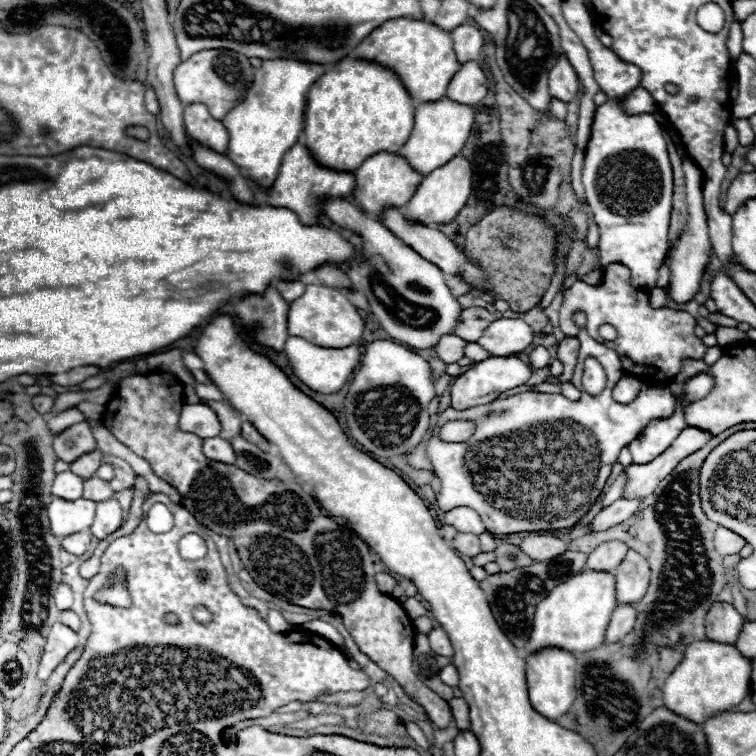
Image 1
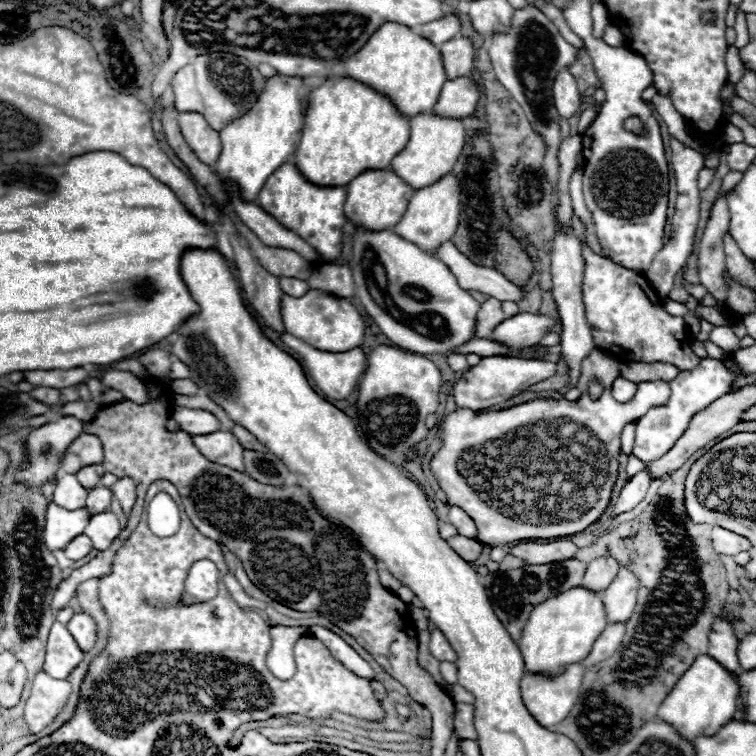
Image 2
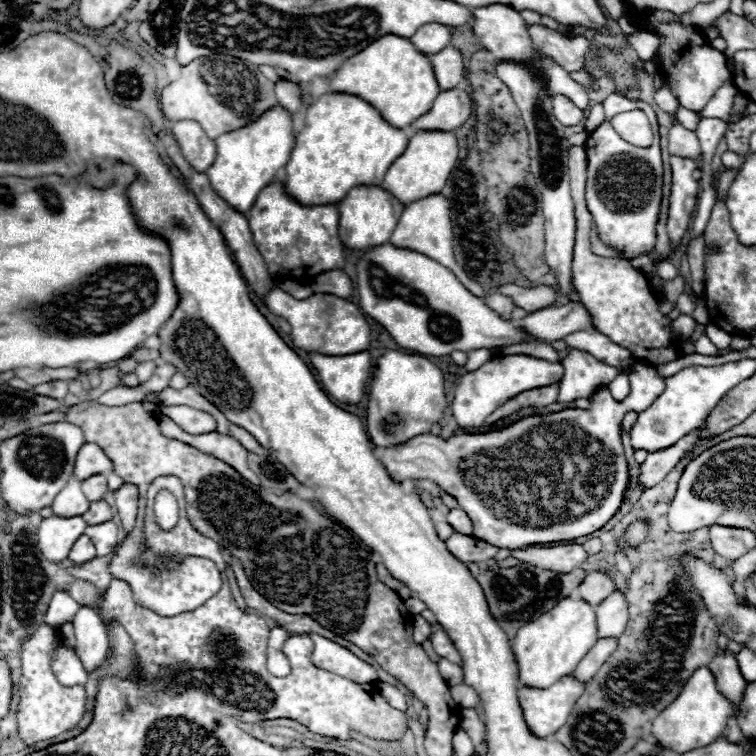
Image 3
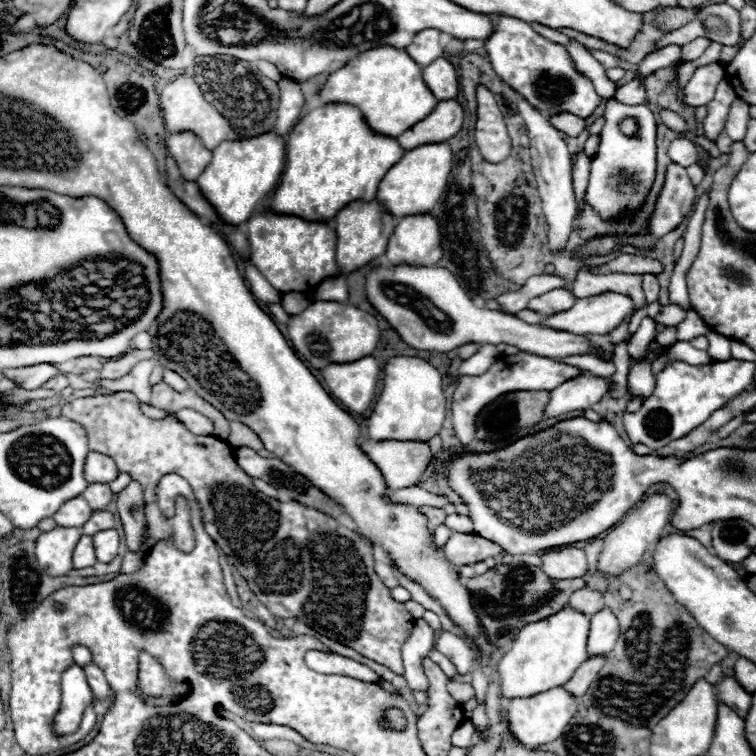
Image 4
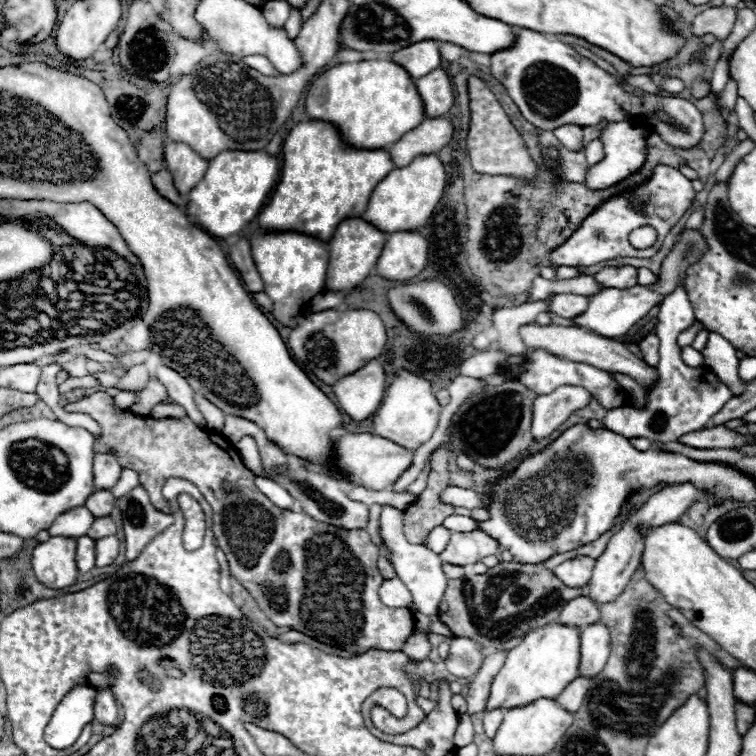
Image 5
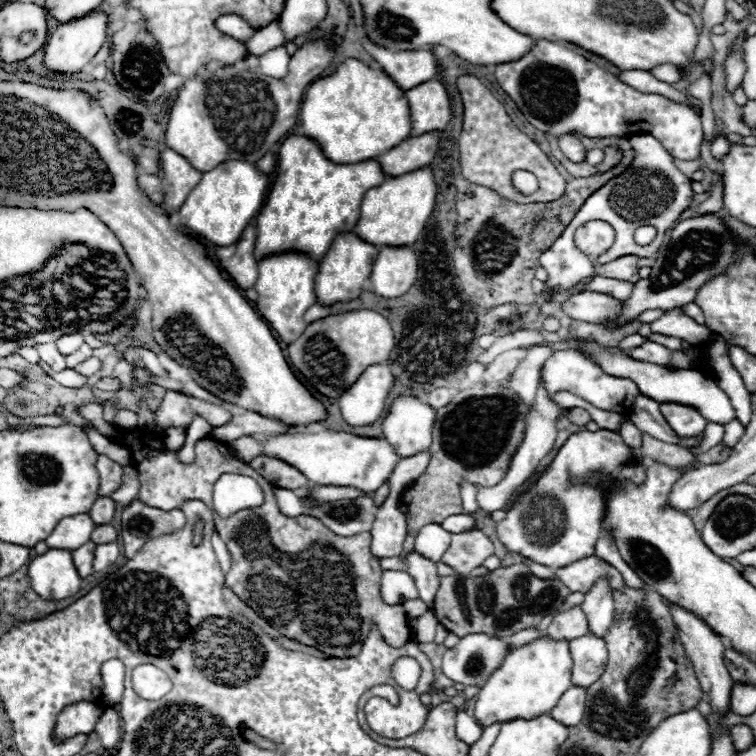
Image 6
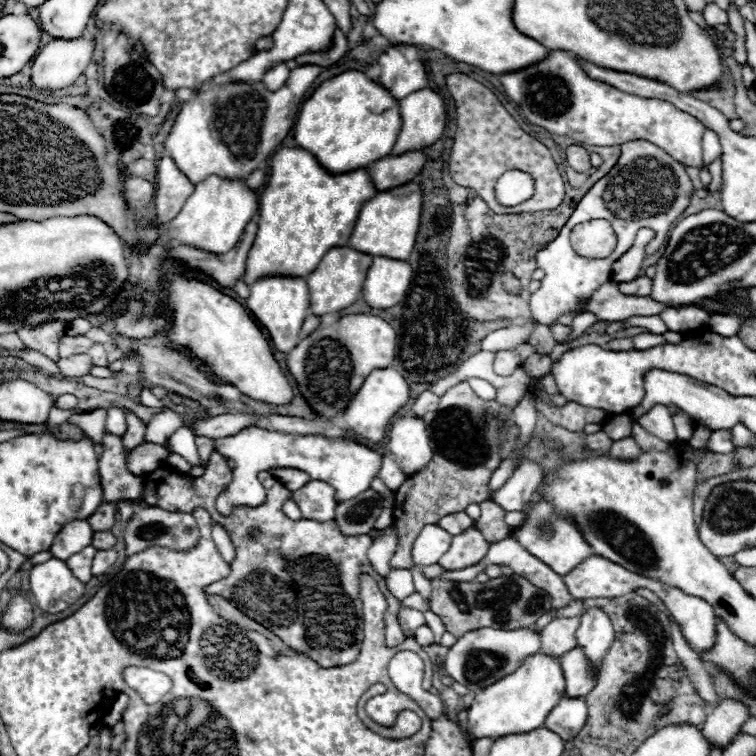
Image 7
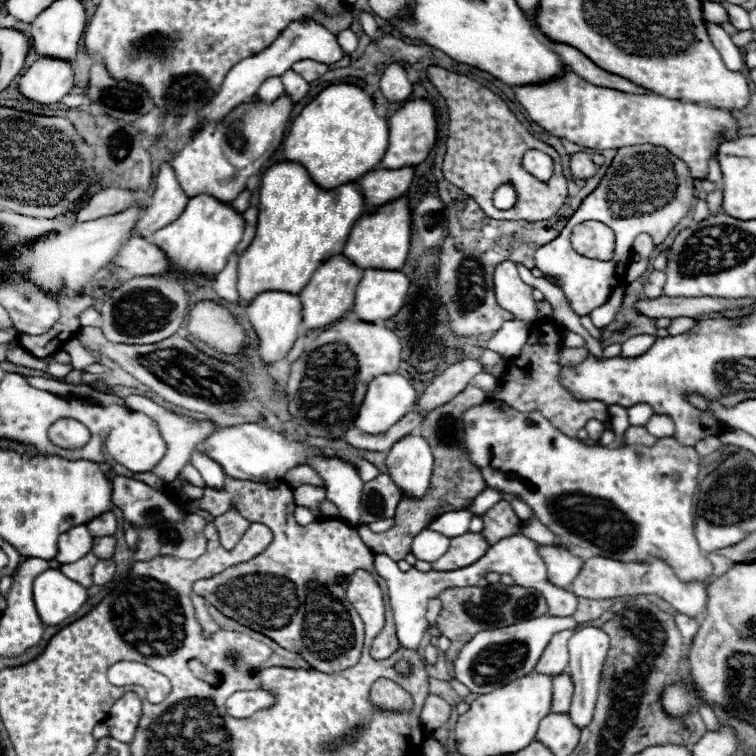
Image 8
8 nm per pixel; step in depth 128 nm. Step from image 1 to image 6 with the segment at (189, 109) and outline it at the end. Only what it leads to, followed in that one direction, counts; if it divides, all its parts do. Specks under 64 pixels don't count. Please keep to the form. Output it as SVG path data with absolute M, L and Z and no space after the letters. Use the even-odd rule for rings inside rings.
M166 148L162 152L162 172L164 172L164 206L166 212L172 216L180 210L186 196L192 192L192 188L200 182L202 174L194 170L180 154Z

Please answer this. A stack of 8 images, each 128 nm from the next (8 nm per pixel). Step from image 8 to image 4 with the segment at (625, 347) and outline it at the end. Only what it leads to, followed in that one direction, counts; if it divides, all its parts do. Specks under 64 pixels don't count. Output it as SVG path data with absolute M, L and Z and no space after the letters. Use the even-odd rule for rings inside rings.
M689 310L686 318L676 326L676 340L692 340L708 332L709 327L705 322L694 312Z

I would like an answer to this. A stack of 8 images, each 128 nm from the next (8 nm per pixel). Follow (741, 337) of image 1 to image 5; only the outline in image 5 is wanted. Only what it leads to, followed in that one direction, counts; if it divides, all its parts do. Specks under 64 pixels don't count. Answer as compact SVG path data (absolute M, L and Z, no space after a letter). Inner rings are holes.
M710 332L710 338L702 348L702 356L704 366L710 368L732 390L732 396L740 396L746 390L746 384L738 378L736 348L724 336Z

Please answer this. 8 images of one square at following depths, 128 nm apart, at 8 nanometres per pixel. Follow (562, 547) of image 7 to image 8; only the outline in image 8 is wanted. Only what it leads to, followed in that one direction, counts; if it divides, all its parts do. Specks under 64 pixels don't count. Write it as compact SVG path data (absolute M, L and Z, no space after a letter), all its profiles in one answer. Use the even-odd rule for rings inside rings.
M542 546L540 554L544 556L544 562L548 566L548 580L554 586L572 592L572 582L576 580L576 574L580 574L582 570L582 560L566 548L554 546Z

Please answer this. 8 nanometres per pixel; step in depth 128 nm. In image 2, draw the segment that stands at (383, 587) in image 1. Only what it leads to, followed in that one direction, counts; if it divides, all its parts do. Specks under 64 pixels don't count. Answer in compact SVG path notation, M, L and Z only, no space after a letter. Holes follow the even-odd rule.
M378 564L378 576L380 576L380 582L388 588L388 590L392 590L392 592L396 592L402 584L400 584L400 580L396 580L382 564Z

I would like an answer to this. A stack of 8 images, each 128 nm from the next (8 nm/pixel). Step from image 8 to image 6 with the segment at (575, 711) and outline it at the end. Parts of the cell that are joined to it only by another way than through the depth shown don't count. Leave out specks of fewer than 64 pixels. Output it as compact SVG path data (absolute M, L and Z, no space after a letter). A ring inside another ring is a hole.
M600 580L588 594L582 604L582 610L588 620L588 632L604 638L612 618L614 618L614 600L612 600L612 588L606 580Z

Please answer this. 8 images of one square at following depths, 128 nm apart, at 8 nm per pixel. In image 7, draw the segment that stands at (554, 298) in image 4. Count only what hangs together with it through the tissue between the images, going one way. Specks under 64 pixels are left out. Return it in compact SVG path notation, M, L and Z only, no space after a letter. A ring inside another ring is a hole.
M606 282L592 294L584 312L592 312L600 320L614 322L614 320L626 320L630 316L656 316L666 308L672 306L656 302L652 298L628 298L620 294L614 282Z

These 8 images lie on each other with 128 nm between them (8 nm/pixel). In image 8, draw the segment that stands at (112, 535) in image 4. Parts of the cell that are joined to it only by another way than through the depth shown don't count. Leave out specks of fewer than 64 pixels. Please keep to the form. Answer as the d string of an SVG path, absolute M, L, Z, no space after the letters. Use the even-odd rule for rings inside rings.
M98 560L98 564L92 570L92 578L96 586L110 584L114 580L114 574L116 574L116 566L112 560Z

